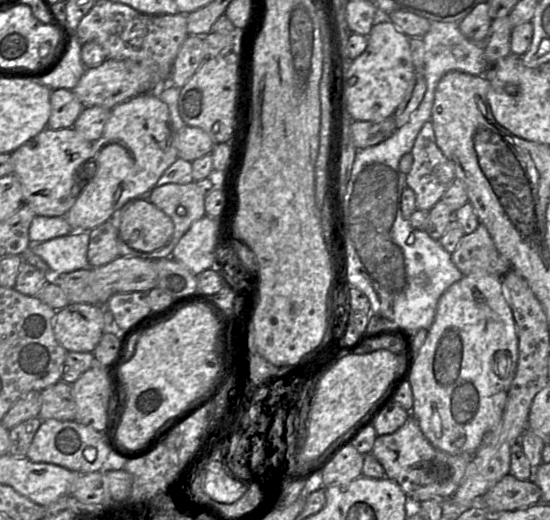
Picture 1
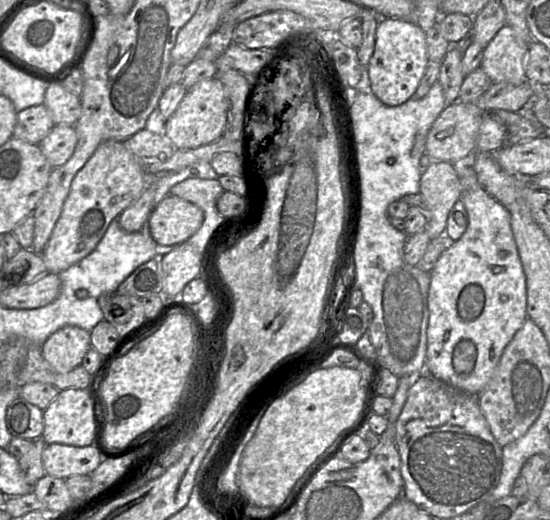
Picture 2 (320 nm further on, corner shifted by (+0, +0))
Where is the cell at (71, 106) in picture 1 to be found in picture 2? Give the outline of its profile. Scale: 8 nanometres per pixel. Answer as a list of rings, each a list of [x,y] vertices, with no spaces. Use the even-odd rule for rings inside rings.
[[[45,105],[32,106],[17,113],[13,137],[38,145],[55,126]]]

